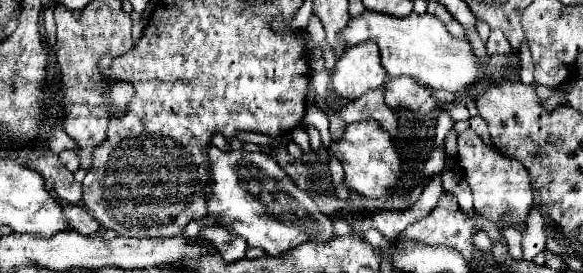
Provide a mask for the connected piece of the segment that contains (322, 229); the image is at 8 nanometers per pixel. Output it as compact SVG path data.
M214 144L206 152L212 176L206 186L208 214L216 214L220 226L242 236L248 246L258 246L270 256L280 256L298 244L332 238L332 222L318 210L312 194L298 188L274 158L246 150L222 152Z

